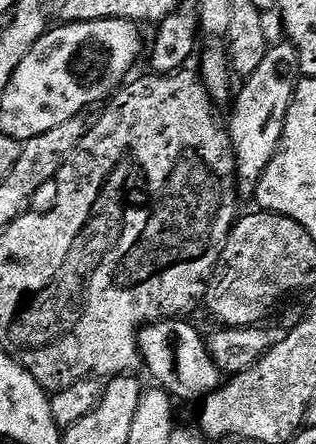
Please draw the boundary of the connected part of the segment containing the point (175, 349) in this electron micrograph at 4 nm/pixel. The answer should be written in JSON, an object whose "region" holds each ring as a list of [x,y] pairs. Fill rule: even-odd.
{"region":[[[160,320],[144,326],[139,332],[141,362],[172,399],[202,400],[219,389],[221,371],[207,350],[204,335],[199,335],[197,327],[183,321],[187,320]]]}

